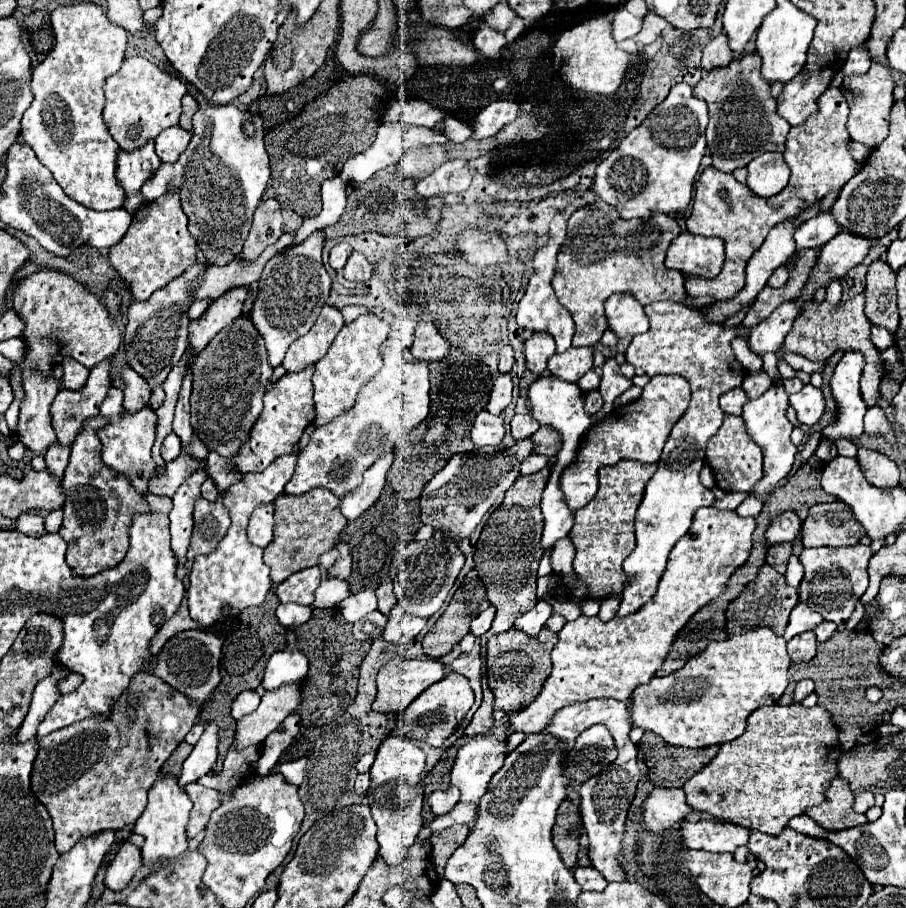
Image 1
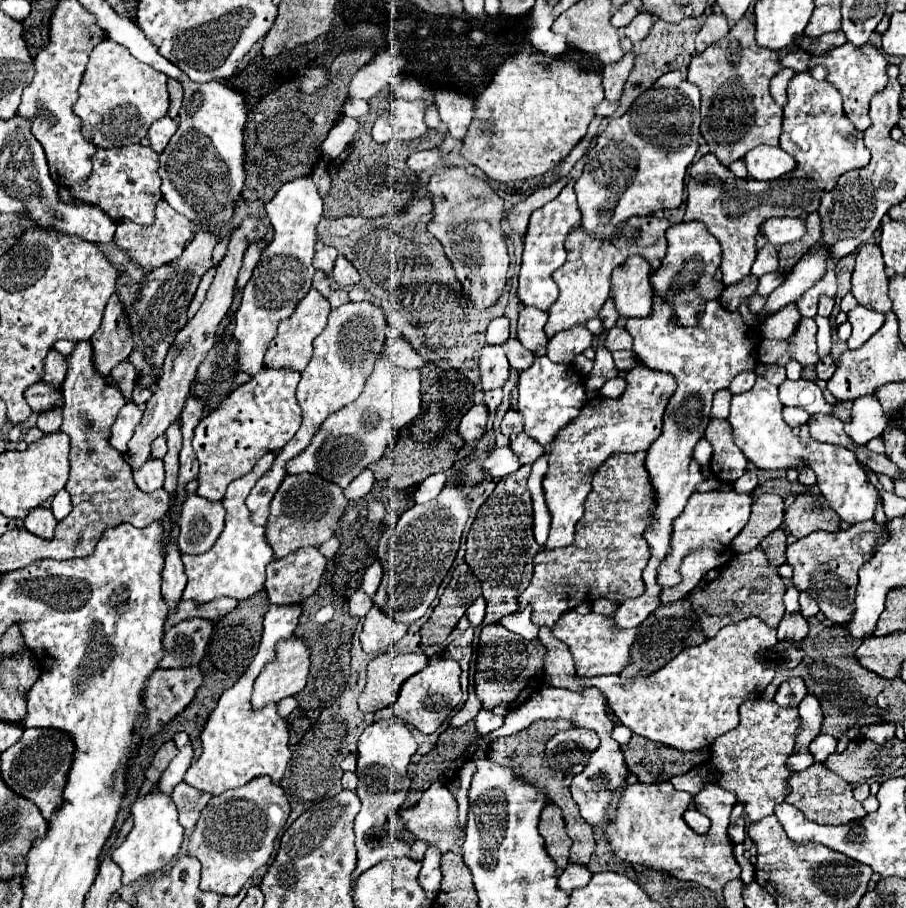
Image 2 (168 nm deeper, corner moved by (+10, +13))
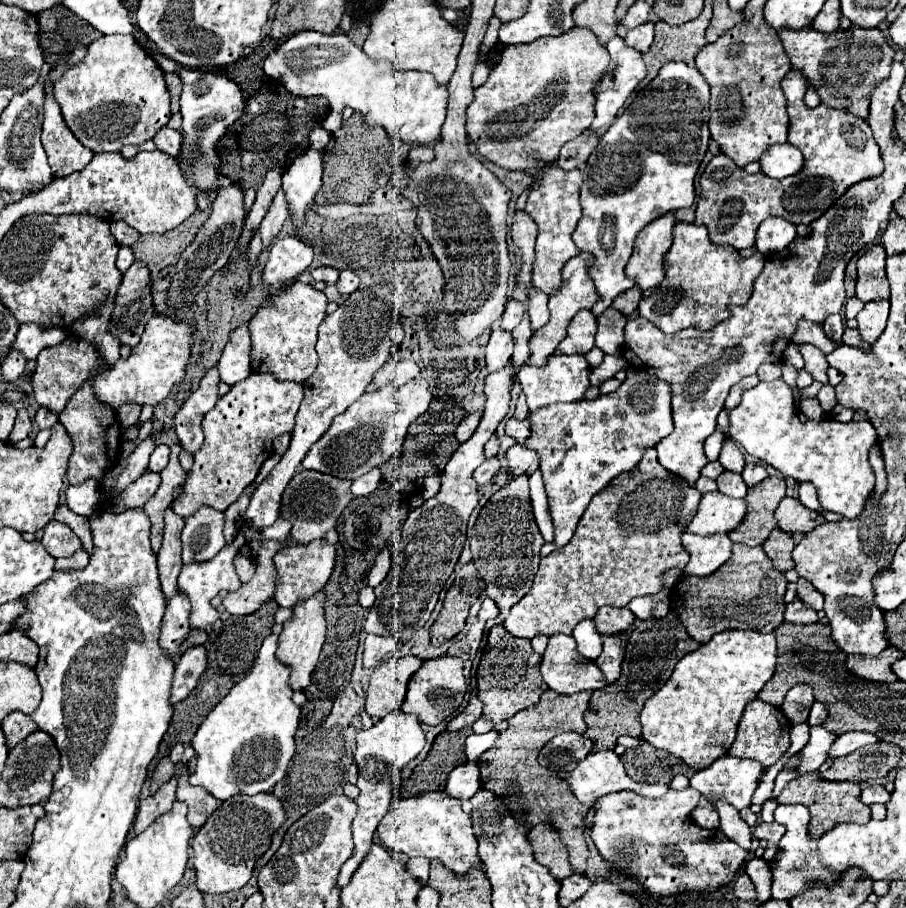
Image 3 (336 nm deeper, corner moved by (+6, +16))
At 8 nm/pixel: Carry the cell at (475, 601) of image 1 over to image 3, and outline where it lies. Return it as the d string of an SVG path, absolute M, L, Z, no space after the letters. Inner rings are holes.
M464 564L458 570L454 584L446 592L446 600L440 610L440 616L436 618L436 622L430 628L434 646L448 642L464 628L468 610L480 598L484 588L486 588L486 584L482 578L478 578L474 564Z

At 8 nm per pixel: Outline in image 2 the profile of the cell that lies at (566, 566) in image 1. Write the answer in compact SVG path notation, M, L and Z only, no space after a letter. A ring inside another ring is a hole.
M636 365L626 375L626 381L628 387L618 399L604 399L602 395L588 399L580 415L570 421L552 441L548 473L542 483L552 515L546 549L566 547L574 541L574 525L584 513L584 499L592 489L590 481L594 471L614 453L646 451L662 431L662 415L668 399L676 391L676 379L672 379L668 373Z

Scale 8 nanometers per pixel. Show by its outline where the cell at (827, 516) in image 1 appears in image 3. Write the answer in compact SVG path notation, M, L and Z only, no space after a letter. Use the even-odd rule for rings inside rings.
M788 496L780 502L780 506L776 508L774 516L776 516L778 528L782 532L790 532L790 534L796 534L796 532L806 534L806 532L810 532L816 526L826 522L820 512L808 510L800 500L788 498Z

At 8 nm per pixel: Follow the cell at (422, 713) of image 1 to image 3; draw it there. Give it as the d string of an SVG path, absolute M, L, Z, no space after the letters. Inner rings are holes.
M440 656L434 660L426 660L416 672L416 676L412 676L412 680L408 682L408 694L402 704L402 710L408 714L416 714L418 720L428 726L438 726L444 720L452 718L466 694L466 680L462 668L462 658Z

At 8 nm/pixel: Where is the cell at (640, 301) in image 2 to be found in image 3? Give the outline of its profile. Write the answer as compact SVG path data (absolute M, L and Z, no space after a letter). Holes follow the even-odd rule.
M670 212L646 224L636 236L626 274L642 290L656 288L664 280L664 254L672 244L672 224L676 220Z

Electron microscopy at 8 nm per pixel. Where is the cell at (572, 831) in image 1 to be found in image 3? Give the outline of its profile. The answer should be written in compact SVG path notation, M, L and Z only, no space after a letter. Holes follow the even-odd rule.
M550 824L532 826L528 832L528 842L534 848L534 858L540 864L544 864L556 880L562 882L568 874L572 874L572 868L568 862L568 850L560 840L558 832Z

